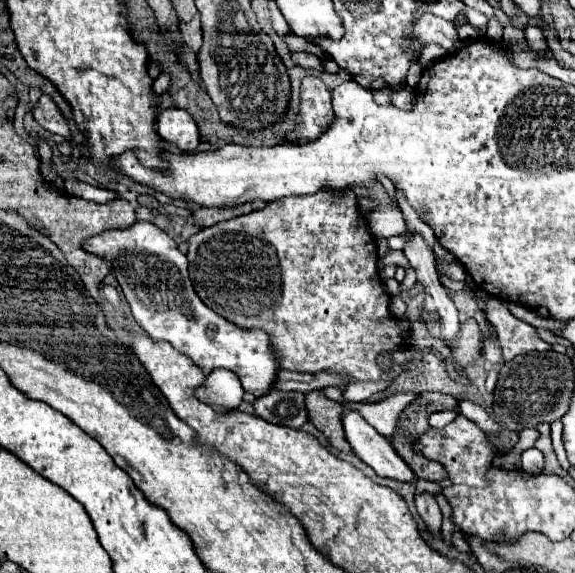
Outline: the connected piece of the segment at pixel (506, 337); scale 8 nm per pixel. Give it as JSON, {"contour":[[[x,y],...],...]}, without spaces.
{"contour":[[[489,299],[487,303],[479,303],[479,307],[487,313],[487,319],[497,329],[497,337],[503,349],[503,361],[511,361],[515,355],[521,355],[521,353],[551,349],[549,343],[537,337],[535,329],[529,323],[509,313],[507,301]]]}

